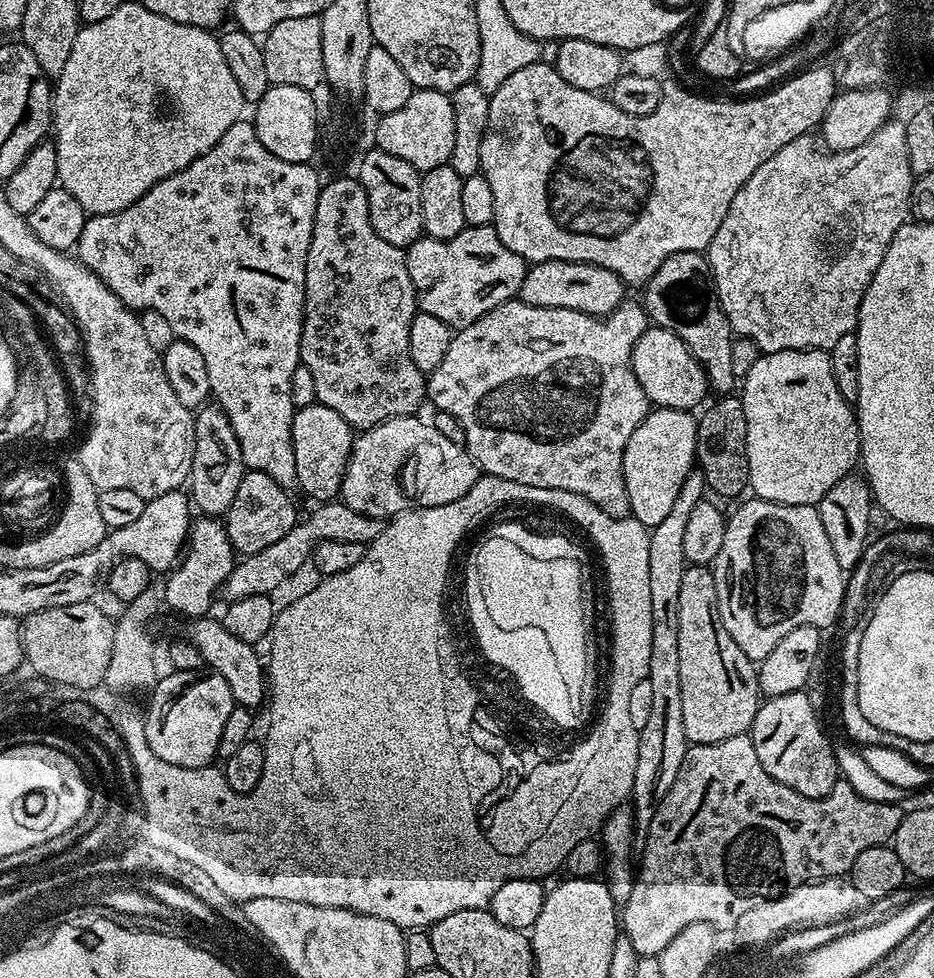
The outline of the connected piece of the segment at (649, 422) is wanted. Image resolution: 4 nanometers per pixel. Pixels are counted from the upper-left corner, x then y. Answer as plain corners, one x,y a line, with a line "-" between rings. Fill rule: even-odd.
653,407
646,419
630,434
624,451
624,481
630,498
628,511
638,522
651,530
670,514
682,482
696,464
696,421
691,411
683,408

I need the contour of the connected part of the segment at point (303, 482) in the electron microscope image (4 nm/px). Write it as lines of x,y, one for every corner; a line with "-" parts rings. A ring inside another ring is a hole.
314,403
305,408
297,408
292,423
294,442
294,464
298,466
296,483
299,491
304,491
312,502
332,502
340,496
340,487
352,457
354,429
330,406

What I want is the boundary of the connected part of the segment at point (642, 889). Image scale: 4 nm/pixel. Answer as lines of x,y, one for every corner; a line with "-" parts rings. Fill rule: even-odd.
745,734
726,738
722,742
713,744
694,744
689,747
684,755
682,770
678,770
678,778
674,778
674,786
670,786
670,794
662,798
662,806
658,806
658,814
654,814
654,822
650,822
650,830
646,838
646,846
638,860
638,871
635,873
633,889
630,891
629,901
622,908
622,934
630,938
630,946
640,956
659,957
666,950
666,946
691,923
708,923
716,930
728,928
735,929
738,918
763,900
770,900
773,896
780,896
790,888
797,888
805,881
827,880
829,878
844,878
849,875
854,866
854,858
862,854
862,850
870,850
887,845
893,839
899,823
905,816
905,809
900,804
887,804
886,802
872,802
862,798
850,786
850,782
843,778
836,781
834,790
829,796
822,798
806,798
798,794
798,790
790,790
790,786
782,786
766,770
762,770
762,762
758,762
758,754
754,750
751,735

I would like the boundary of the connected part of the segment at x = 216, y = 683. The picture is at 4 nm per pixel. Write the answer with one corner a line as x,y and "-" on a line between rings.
172,670
169,673
169,676
161,675
151,689
152,697
144,717
149,743
147,751
158,754
158,758
174,766
209,767
217,759
222,730
230,712
237,706
234,694
230,694
230,682
214,671
209,671
208,676
200,674
195,678
190,672

